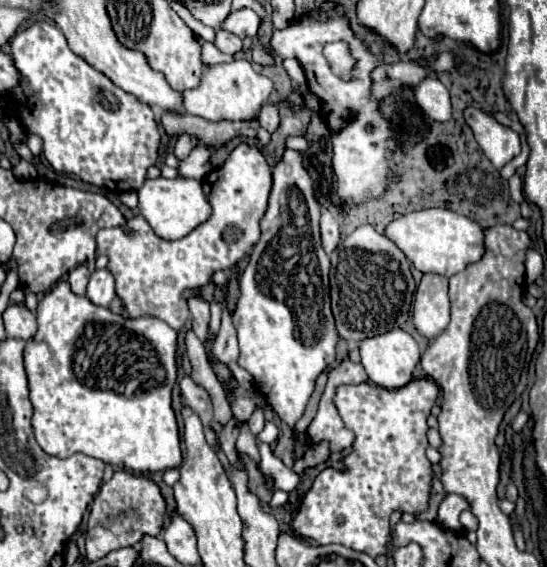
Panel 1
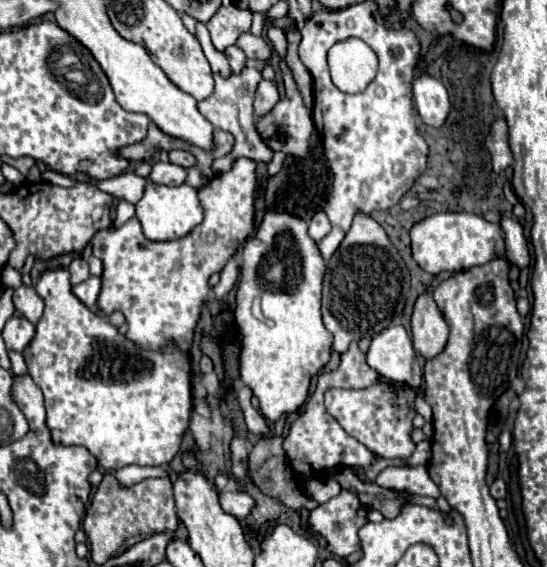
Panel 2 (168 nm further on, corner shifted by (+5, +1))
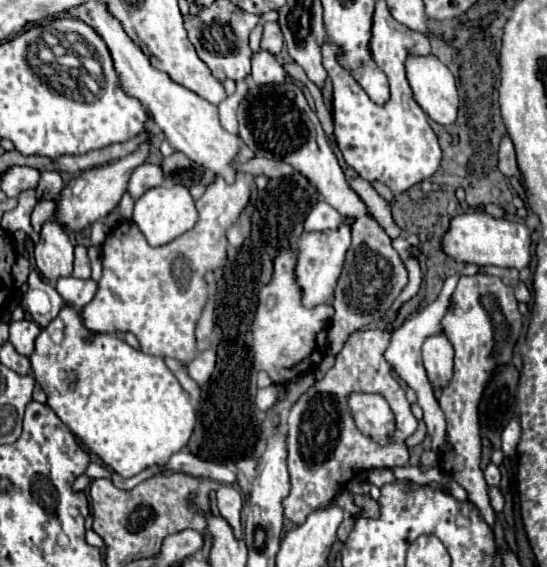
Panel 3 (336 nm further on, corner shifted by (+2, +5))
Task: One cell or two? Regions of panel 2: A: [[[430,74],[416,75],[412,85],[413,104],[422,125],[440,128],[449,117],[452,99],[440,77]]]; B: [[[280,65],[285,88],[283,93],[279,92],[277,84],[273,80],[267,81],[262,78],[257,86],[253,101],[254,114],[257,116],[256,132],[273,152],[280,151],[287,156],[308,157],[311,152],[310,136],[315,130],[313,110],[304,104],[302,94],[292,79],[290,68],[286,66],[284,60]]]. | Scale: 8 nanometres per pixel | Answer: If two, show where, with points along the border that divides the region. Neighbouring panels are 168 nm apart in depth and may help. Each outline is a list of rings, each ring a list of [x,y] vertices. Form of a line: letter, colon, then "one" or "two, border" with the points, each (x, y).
A: one
B: two, border (282, 93), (272, 108), (257, 117)

